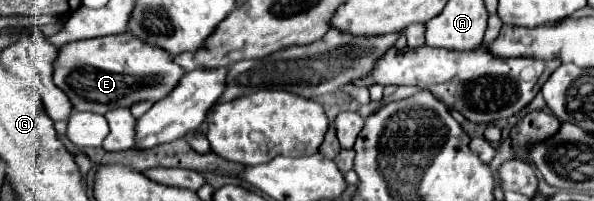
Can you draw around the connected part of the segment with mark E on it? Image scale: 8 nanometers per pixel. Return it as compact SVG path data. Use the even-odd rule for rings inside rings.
M129 33L65 43L59 49L53 67L53 81L71 99L73 109L101 115L111 109L131 107L145 99L155 103L169 95L177 81L185 75L185 71L171 61L169 53L149 47Z

